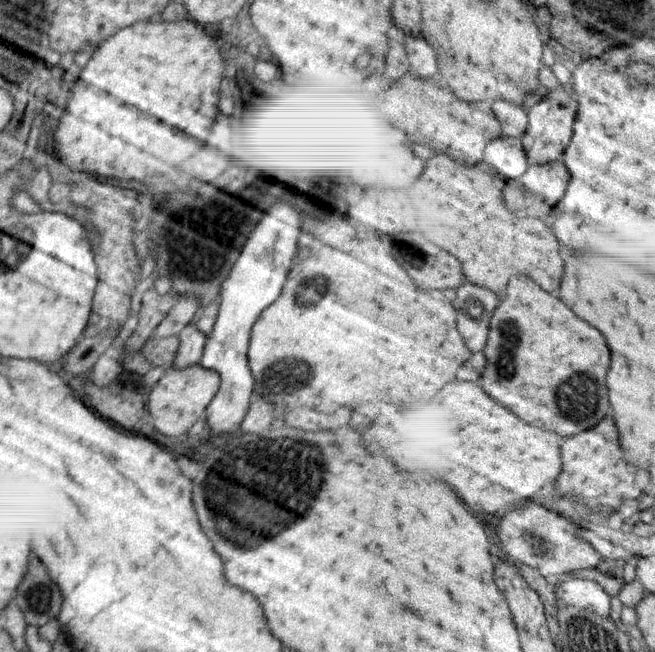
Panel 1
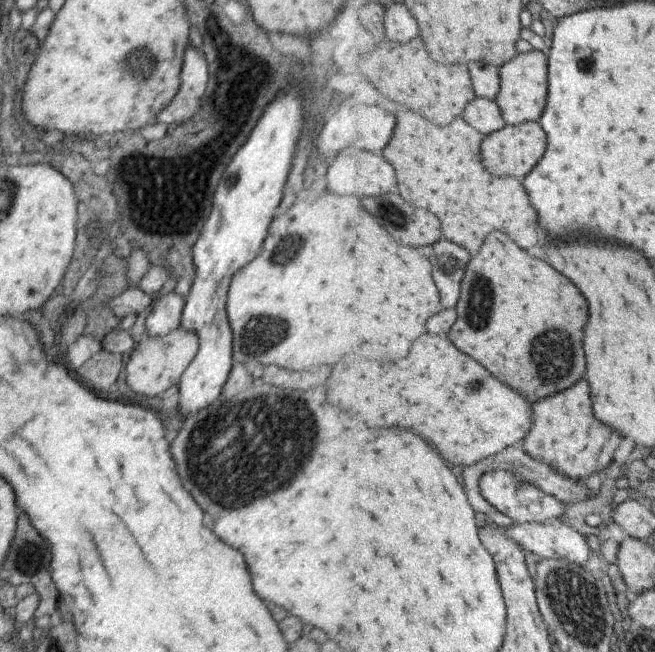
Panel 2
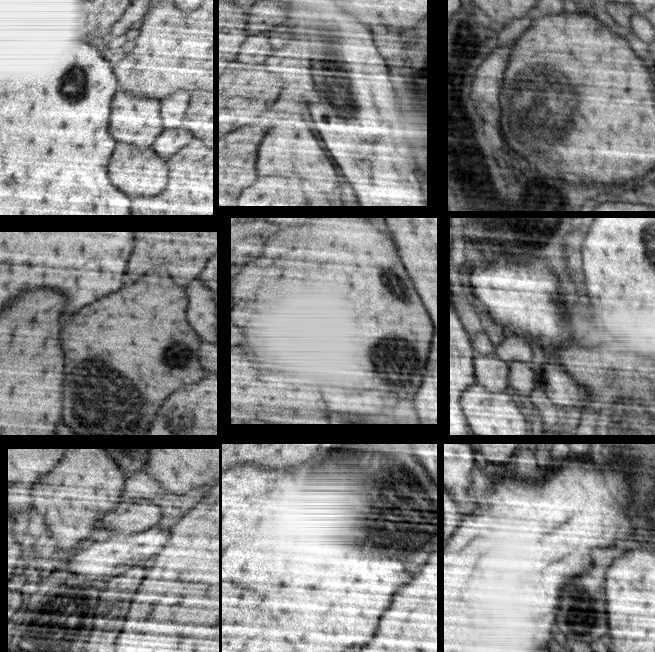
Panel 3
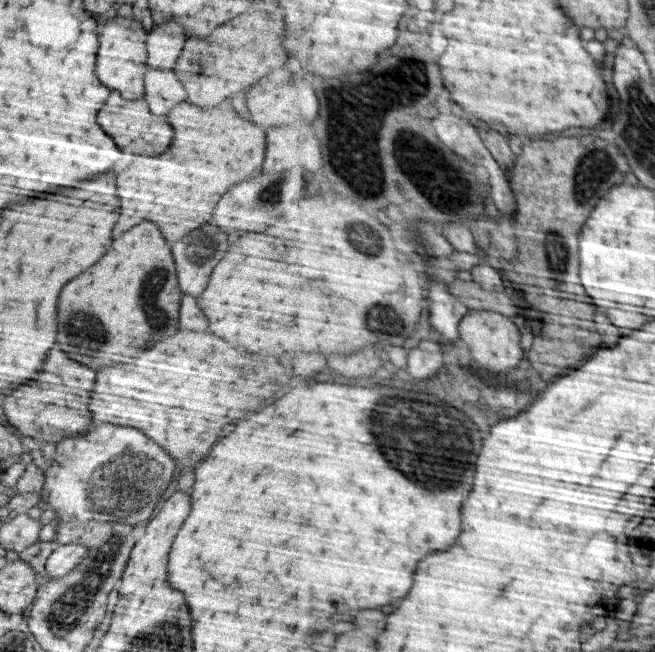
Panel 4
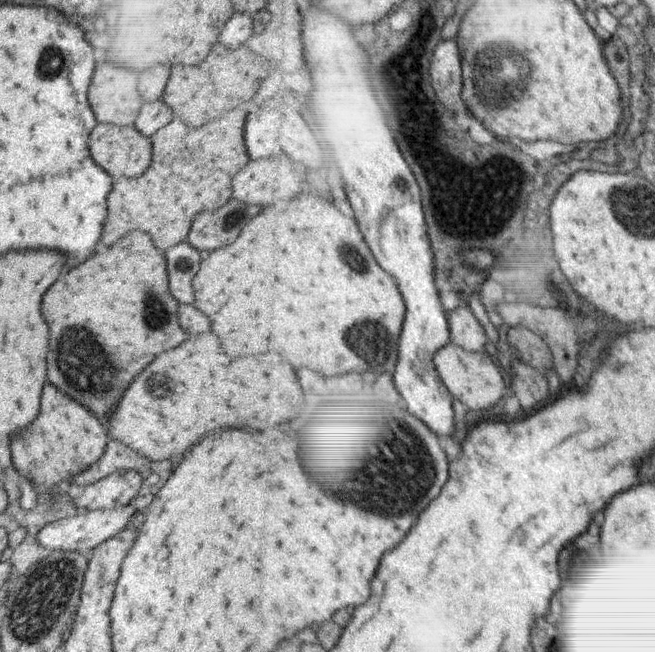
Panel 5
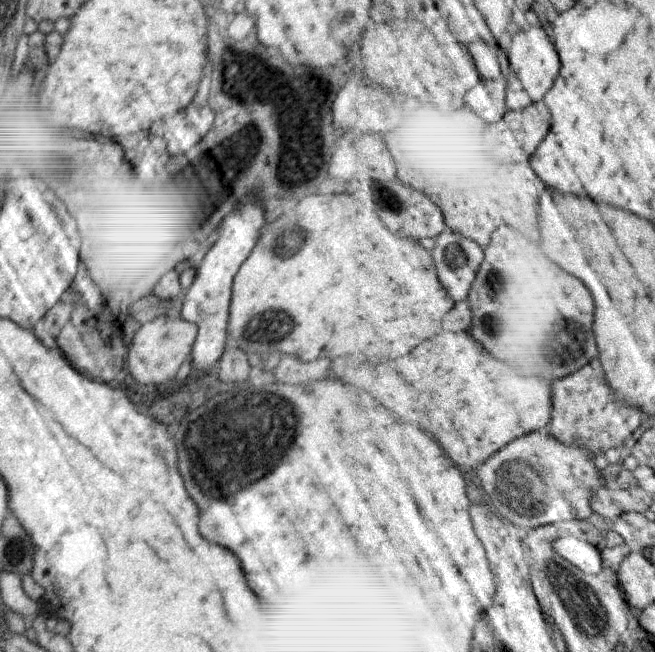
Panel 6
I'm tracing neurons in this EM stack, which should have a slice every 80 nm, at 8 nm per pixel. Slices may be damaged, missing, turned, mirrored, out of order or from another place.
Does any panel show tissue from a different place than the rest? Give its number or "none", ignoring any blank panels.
none

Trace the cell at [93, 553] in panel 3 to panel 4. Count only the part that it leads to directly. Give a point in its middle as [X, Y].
[63, 558]

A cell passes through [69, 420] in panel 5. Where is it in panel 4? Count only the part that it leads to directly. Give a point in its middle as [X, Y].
[53, 405]

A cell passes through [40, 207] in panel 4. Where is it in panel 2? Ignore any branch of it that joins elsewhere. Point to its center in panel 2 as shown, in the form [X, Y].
[624, 342]

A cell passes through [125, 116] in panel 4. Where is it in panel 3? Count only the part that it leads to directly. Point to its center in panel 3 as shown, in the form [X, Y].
[136, 171]

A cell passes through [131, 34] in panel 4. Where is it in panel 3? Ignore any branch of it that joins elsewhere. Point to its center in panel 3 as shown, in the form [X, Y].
[134, 120]

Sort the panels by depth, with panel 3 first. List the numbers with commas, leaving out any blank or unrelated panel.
3, 5, 2, 1, 6, 4

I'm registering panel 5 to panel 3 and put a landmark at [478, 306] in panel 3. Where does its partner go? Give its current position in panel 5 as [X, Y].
[448, 273]

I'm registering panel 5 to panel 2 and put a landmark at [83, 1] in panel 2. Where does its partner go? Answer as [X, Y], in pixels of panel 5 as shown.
[556, 10]

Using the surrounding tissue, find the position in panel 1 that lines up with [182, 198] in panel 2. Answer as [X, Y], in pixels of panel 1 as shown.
[204, 242]

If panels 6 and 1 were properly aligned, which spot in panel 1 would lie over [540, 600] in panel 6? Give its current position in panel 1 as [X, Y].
[558, 648]

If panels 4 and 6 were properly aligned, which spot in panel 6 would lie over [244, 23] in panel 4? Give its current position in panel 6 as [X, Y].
[410, 23]

